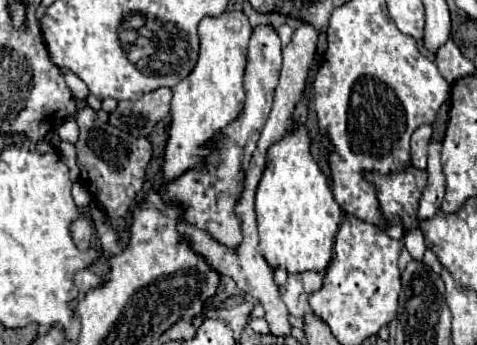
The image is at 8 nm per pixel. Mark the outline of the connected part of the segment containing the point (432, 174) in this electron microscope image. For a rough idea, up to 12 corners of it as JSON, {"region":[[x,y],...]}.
{"region":[[441,142],[429,144],[429,184],[419,218],[433,218],[445,194]]}

